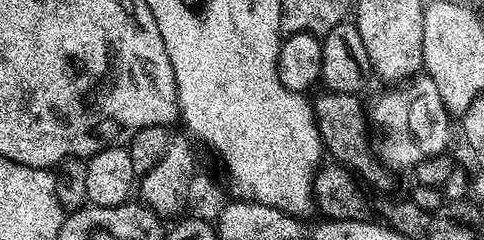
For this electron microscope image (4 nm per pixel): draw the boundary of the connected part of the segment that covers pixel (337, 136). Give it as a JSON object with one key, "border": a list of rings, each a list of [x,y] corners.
{"border":[[[321,91],[321,96],[311,101],[310,114],[316,119],[316,129],[320,141],[324,143],[324,152],[335,163],[343,164],[351,170],[361,181],[369,180],[376,188],[388,188],[394,180],[393,173],[389,172],[374,155],[373,149],[364,141],[366,132],[366,108],[360,105],[359,95],[338,94],[337,92]]]}

